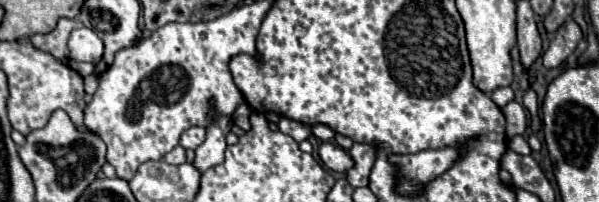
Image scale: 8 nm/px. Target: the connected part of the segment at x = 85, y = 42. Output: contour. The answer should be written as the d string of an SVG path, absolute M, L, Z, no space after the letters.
M80 27L70 33L68 49L70 49L70 59L74 61L100 61L104 43L94 31L90 31L88 27Z

